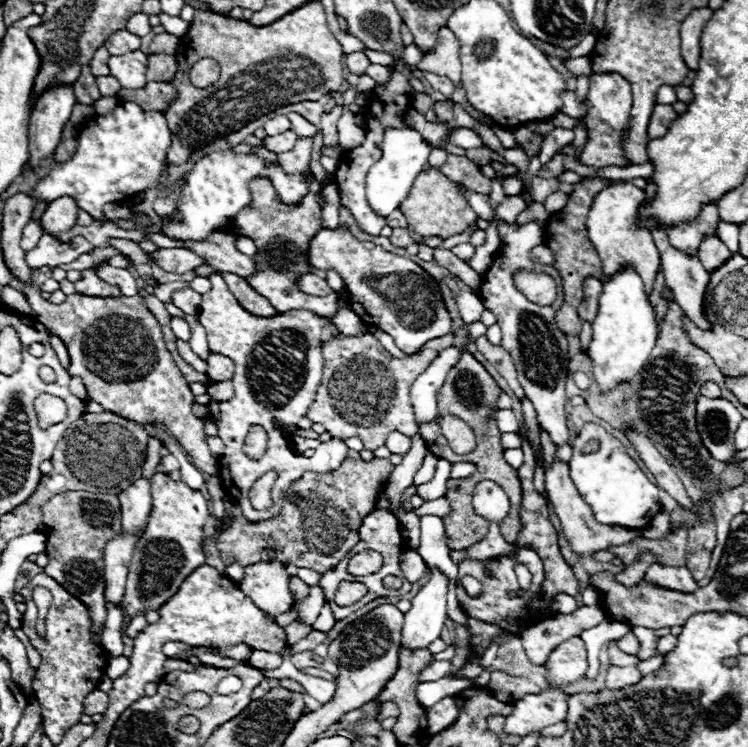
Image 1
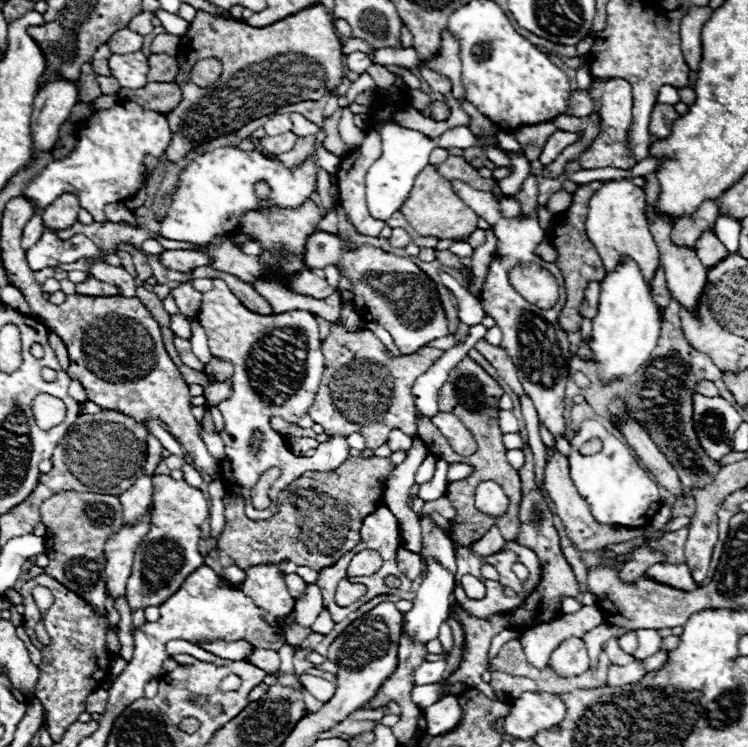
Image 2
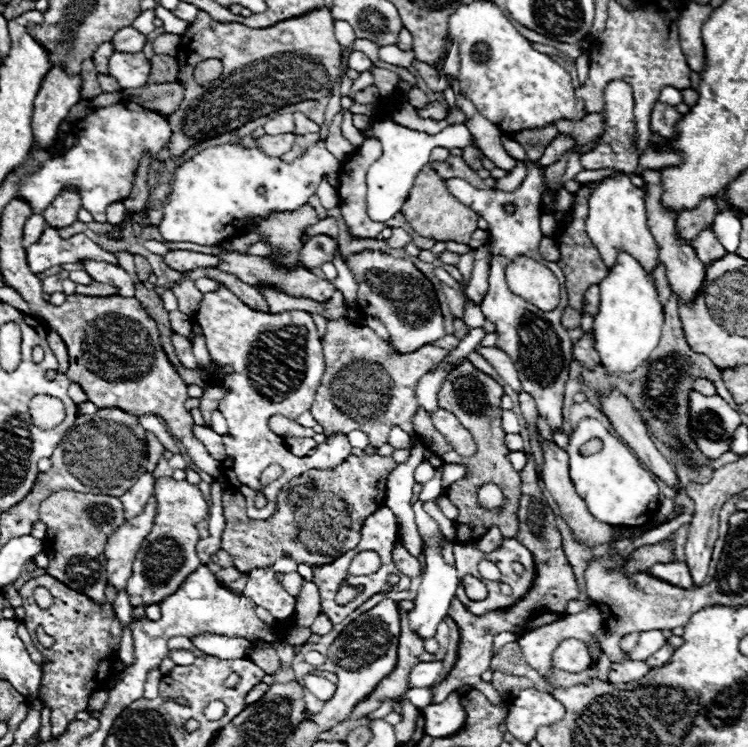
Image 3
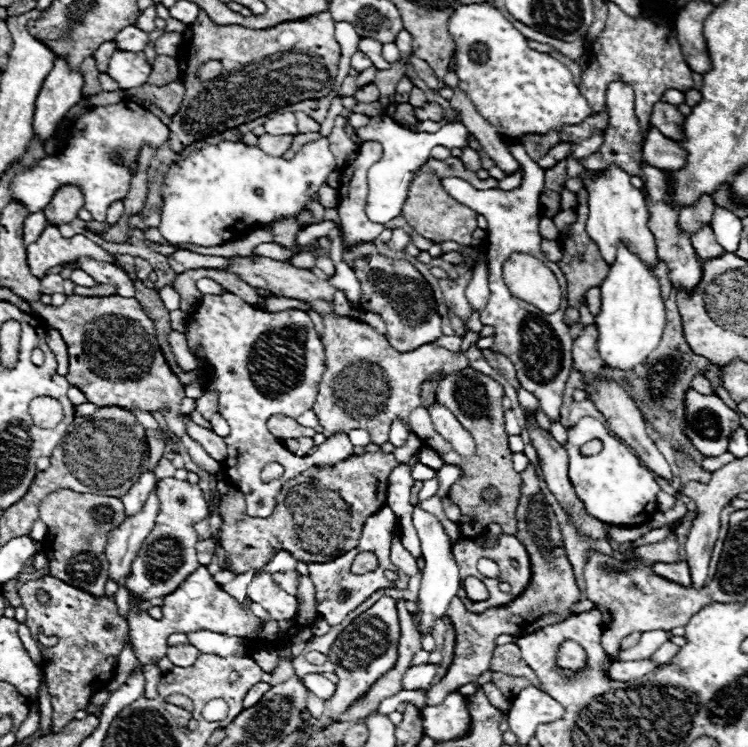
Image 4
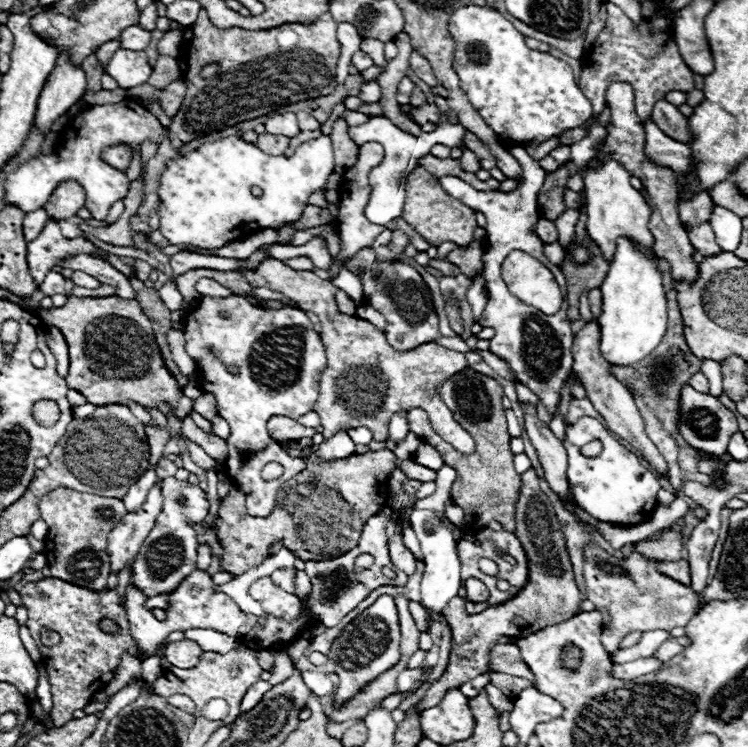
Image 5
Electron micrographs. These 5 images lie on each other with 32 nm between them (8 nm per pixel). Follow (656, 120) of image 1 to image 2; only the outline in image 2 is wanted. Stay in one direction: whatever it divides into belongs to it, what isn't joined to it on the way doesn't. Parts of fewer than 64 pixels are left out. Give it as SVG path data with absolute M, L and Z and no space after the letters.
M658 104L652 110L652 120L650 120L650 134L654 138L668 138L672 134L672 124L680 118L680 114L674 110L674 106L668 104Z

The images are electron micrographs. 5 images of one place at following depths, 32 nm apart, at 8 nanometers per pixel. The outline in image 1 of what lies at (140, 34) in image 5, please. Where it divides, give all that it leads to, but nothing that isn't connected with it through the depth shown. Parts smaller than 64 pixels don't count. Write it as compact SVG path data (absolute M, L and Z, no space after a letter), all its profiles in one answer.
M118 30L118 32L114 32L108 40L106 40L106 44L104 44L106 48L108 48L108 52L114 56L122 56L122 54L126 54L126 52L134 52L134 50L138 50L140 48L140 36L134 36L132 32L128 32L128 30Z

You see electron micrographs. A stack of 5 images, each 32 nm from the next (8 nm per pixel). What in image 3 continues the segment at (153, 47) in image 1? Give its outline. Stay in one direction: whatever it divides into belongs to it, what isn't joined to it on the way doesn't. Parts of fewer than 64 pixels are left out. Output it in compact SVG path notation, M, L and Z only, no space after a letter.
M161 34L152 42L152 48L156 54L175 56L181 36L178 34Z

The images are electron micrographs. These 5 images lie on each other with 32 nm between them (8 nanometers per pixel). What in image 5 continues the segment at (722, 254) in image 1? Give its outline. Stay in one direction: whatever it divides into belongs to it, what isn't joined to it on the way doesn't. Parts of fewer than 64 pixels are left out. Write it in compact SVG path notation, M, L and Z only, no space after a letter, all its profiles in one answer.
M710 222L698 224L698 226L694 226L694 228L686 228L686 232L688 232L688 236L690 236L692 246L694 246L700 254L704 254L704 256L714 256L714 254L722 252L722 248L718 248L718 244L716 244L716 240L714 240L714 232L712 232Z

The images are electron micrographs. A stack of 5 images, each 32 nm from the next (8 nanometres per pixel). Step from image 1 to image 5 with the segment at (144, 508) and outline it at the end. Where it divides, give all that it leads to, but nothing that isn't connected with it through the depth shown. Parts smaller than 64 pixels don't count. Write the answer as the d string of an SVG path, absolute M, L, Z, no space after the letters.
M148 468L142 478L138 478L138 482L128 490L128 494L122 498L124 506L128 512L136 510L138 506L142 506L142 502L146 500L146 494L148 490L156 484L156 468Z

